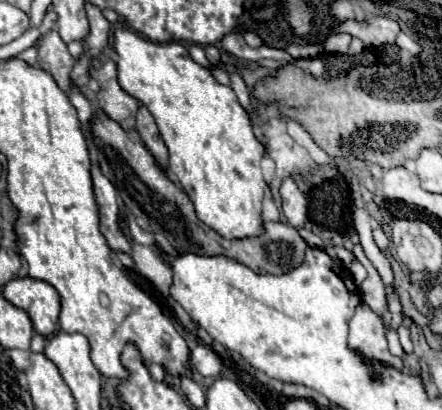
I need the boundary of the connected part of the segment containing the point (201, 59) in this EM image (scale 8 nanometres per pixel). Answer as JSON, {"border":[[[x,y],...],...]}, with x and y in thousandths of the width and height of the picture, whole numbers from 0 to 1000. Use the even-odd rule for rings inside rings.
{"border":[[[434,110],[425,124],[428,134],[432,137],[432,141],[437,141],[437,146],[441,146],[441,151],[459,163],[471,166],[473,171],[482,168],[484,159],[477,156],[464,139],[464,124],[457,112]]]}

